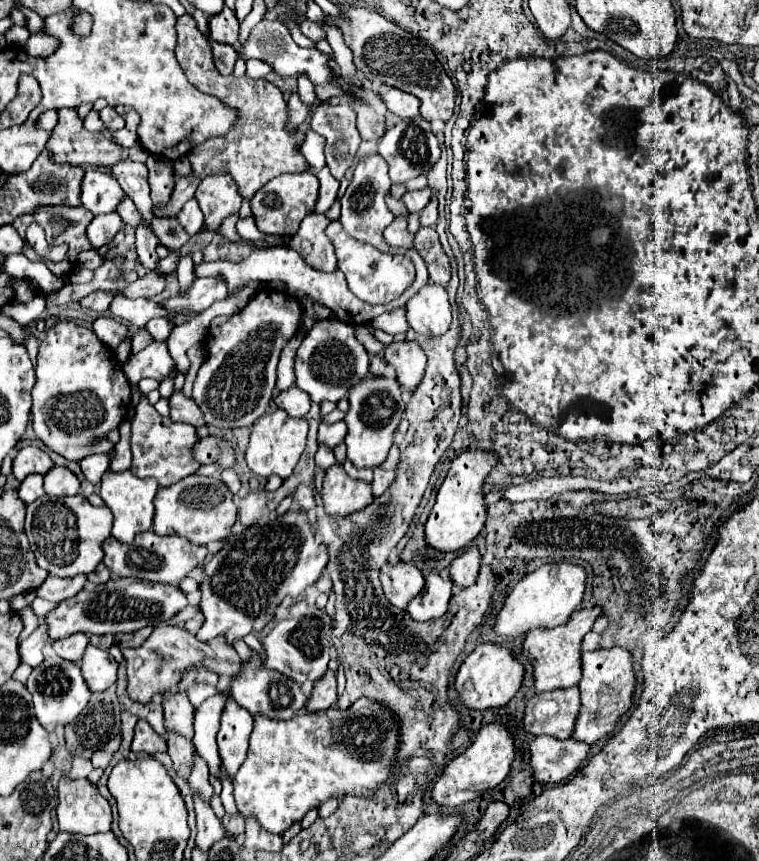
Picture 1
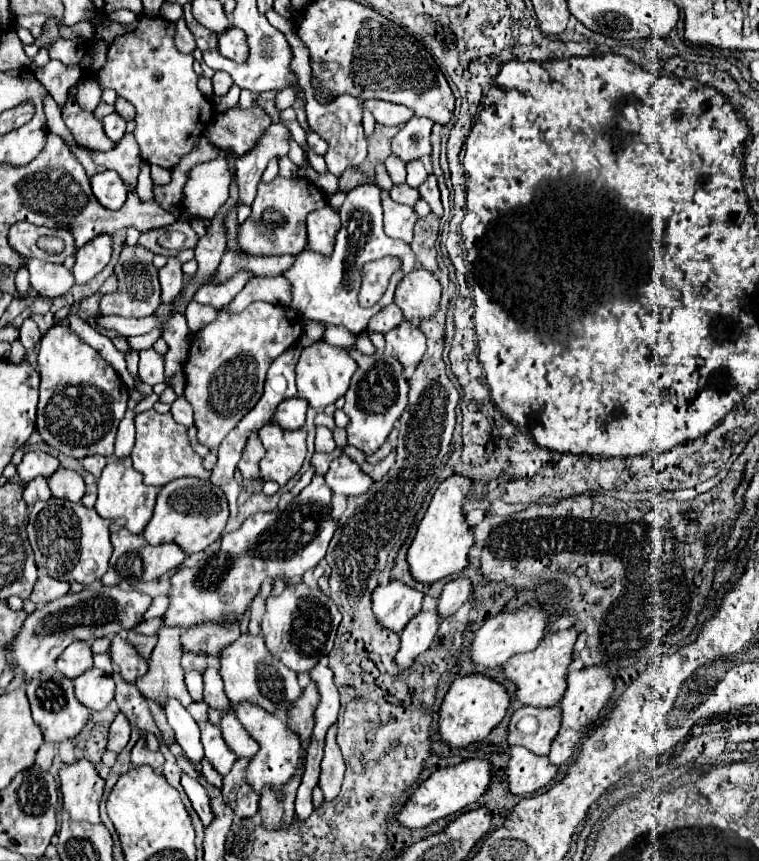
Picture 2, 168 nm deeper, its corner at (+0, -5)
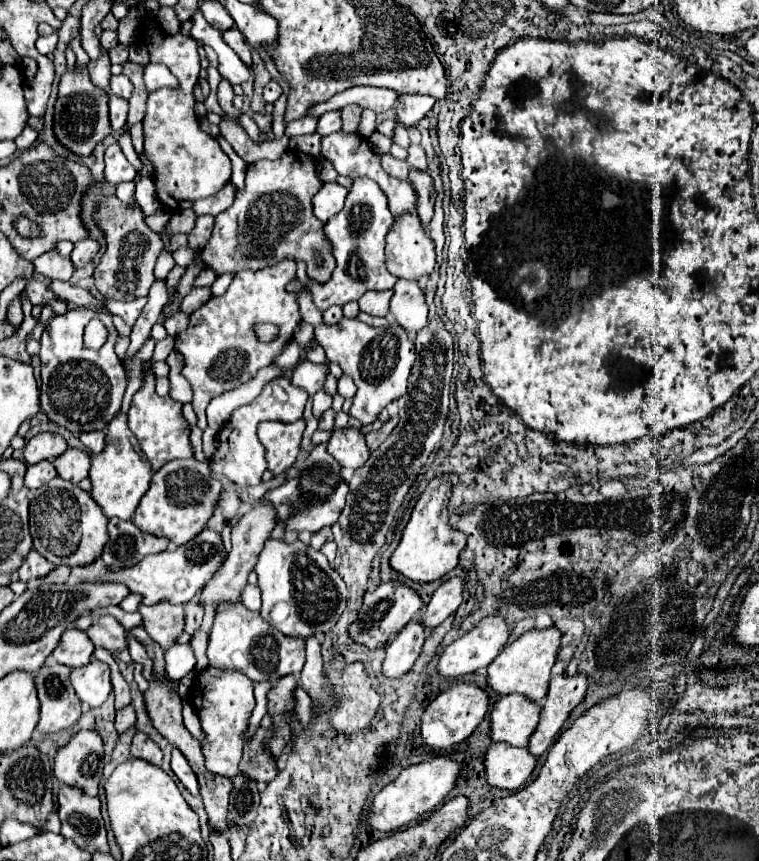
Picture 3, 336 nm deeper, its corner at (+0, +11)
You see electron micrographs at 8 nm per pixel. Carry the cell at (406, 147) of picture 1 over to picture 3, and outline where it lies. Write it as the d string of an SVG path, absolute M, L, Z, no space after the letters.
M401 94L397 100L397 122L405 128L415 126L431 108L435 100L431 96L421 96L421 94Z

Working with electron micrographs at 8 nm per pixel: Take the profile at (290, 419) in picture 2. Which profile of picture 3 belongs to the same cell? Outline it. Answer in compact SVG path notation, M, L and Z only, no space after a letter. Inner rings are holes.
M277 378L273 382L269 382L263 392L249 404L237 408L227 426L219 432L217 436L217 450L211 458L211 472L235 482L237 486L255 486L261 482L261 474L267 470L267 462L265 462L265 448L257 438L257 424L263 420L279 420L279 422L295 422L299 418L303 418L303 408L307 402L307 392L301 388L295 388L289 378ZM277 384L283 388L283 392L287 394L285 402L275 400L271 386Z

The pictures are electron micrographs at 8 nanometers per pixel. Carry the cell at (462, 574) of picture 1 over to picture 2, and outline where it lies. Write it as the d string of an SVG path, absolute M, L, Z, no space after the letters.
M459 576L453 582L447 582L445 588L443 588L443 592L441 592L439 606L437 606L441 620L447 618L447 616L451 616L451 614L455 614L457 608L463 602L469 600L469 596L471 596L471 580L469 578Z

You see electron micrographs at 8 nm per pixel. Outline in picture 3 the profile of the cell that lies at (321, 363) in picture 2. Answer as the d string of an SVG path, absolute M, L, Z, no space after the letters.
M305 360L305 362L299 364L297 370L293 372L291 384L297 386L297 388L303 388L309 396L313 396L317 390L323 388L325 374L327 374L327 366L317 366L317 364Z

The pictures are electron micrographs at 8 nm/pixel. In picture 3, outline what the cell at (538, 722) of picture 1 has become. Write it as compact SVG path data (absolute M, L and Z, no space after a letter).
M519 694L501 696L491 710L491 740L525 746L535 732L541 708Z

